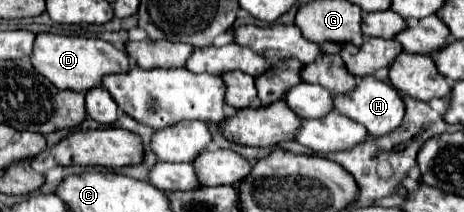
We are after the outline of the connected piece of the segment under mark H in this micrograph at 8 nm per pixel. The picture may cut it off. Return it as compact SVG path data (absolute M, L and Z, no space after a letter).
M364 77L354 91L346 95L334 95L334 107L338 107L342 115L362 123L372 137L384 137L386 133L394 133L394 129L402 125L406 113L406 105L400 93L390 83L382 83L376 77Z

